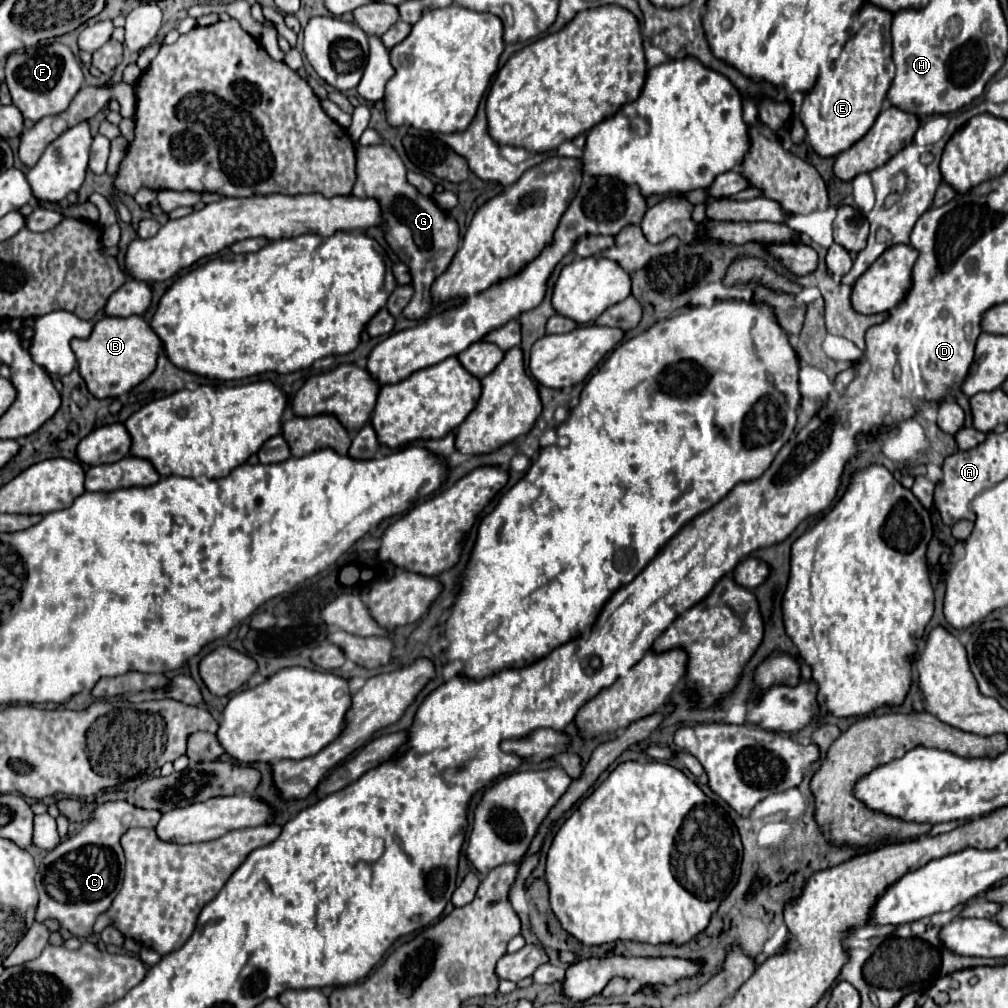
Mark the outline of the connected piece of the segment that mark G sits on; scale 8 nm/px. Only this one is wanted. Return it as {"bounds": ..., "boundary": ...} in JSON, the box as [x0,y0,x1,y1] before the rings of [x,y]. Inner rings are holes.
{"bounds":[352,144,460,320],"boundary":[[[356,144],[358,160],[358,180],[352,188],[356,198],[374,198],[382,212],[382,230],[390,250],[408,266],[412,274],[414,296],[404,308],[404,316],[410,320],[422,318],[430,306],[430,286],[432,282],[450,266],[460,240],[460,230],[452,214],[440,208],[432,198],[420,194],[416,186],[406,180],[406,166],[390,144],[360,146]]]}

